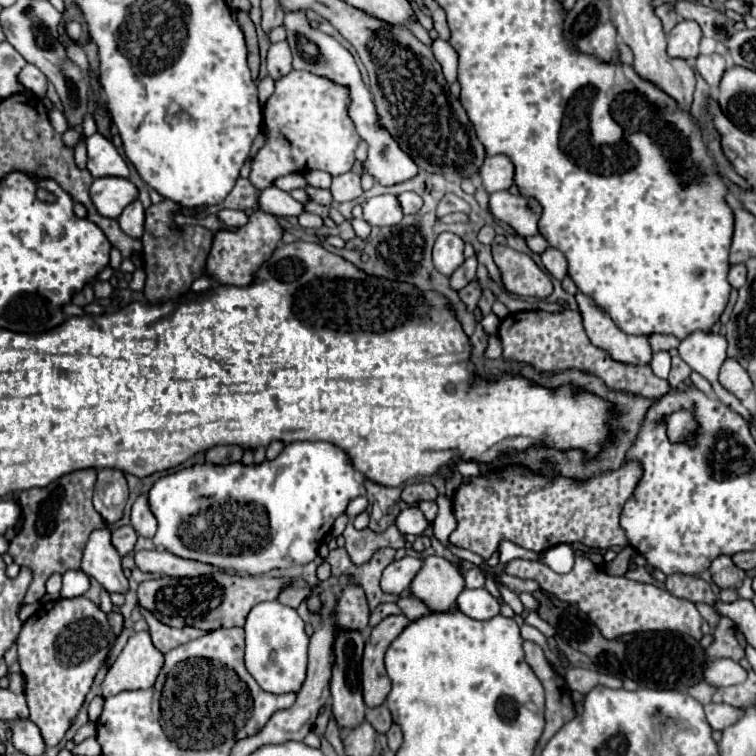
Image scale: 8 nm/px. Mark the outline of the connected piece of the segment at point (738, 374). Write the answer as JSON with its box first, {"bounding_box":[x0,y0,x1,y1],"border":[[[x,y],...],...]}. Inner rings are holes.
{"bounding_box":[720,359,752,401],"border":[[[734,359],[724,361],[724,365],[720,369],[720,385],[724,389],[728,389],[732,395],[736,395],[740,401],[746,399],[750,395],[750,391],[752,391],[750,375]]]}

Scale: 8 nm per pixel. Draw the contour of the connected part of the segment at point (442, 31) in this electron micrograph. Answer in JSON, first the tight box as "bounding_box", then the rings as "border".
{"bounding_box":[432,7,450,41],"border":[[[437,7],[432,12],[432,20],[434,29],[437,31],[439,37],[445,41],[450,38],[450,29],[447,24],[446,13],[441,7]]]}

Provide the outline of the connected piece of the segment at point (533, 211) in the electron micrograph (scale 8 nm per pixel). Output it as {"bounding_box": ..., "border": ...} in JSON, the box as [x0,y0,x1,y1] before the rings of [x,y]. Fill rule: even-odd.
{"bounding_box":[488,191,540,237],"border":[[[496,191],[490,195],[488,211],[494,219],[510,225],[522,237],[538,233],[540,205],[534,199],[522,195],[510,195],[508,191]]]}

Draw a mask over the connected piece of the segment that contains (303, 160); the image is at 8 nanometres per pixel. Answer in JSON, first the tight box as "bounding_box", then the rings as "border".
{"bounding_box":[248,69,362,191],"border":[[[292,69],[288,75],[276,79],[276,89],[262,107],[266,143],[258,149],[258,153],[250,161],[250,169],[252,169],[250,177],[248,177],[250,183],[258,191],[262,191],[262,189],[270,187],[278,177],[284,177],[290,173],[306,173],[312,169],[326,171],[332,177],[348,173],[352,169],[352,165],[356,163],[354,151],[356,151],[358,143],[362,141],[358,137],[354,123],[348,117],[348,107],[350,107],[350,89],[346,89],[346,85],[338,85],[326,77],[318,77],[314,73]]]}

